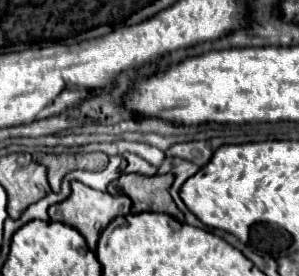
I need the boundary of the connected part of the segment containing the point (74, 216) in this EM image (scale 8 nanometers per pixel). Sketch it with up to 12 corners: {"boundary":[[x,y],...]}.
{"boundary":[[72,182],[72,194],[48,208],[74,226],[90,250],[130,198]]}

